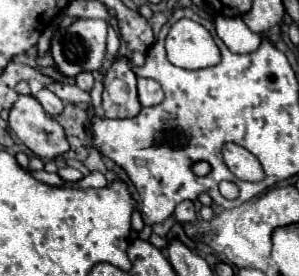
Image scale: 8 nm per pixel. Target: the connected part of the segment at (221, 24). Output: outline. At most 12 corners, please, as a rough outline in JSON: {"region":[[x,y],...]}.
{"region":[[216,17],[232,53],[252,53],[262,37],[240,17]]}

